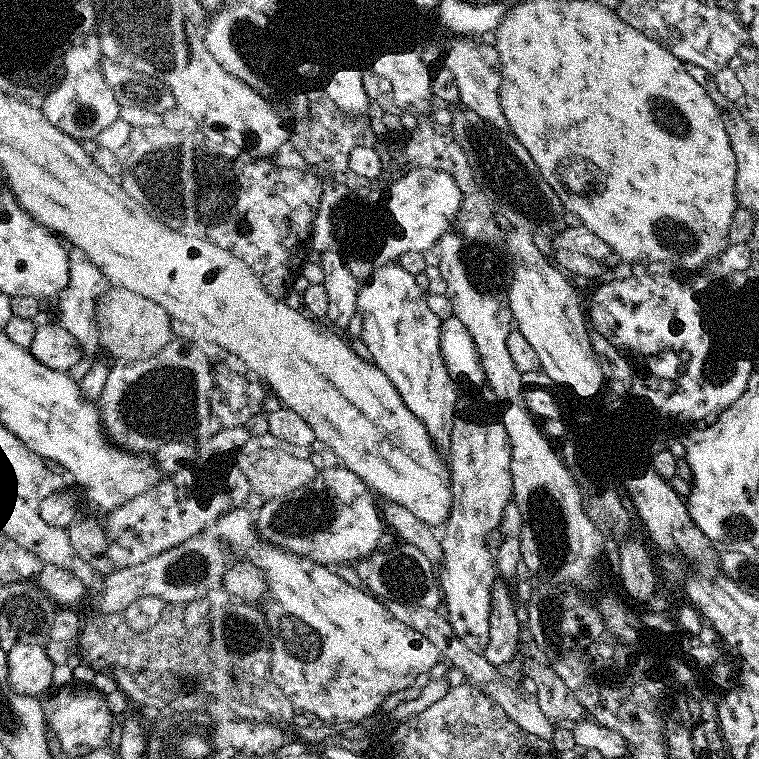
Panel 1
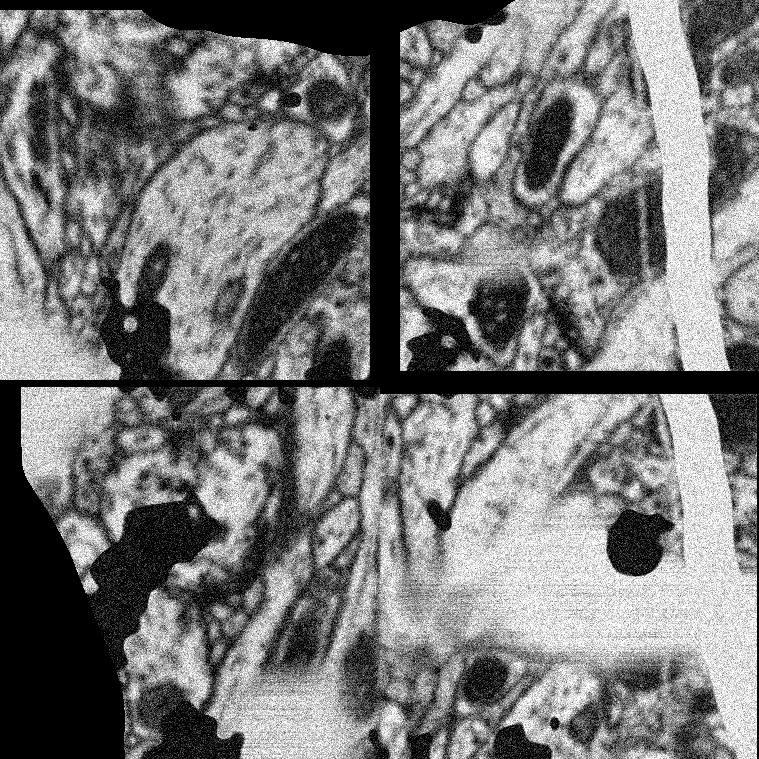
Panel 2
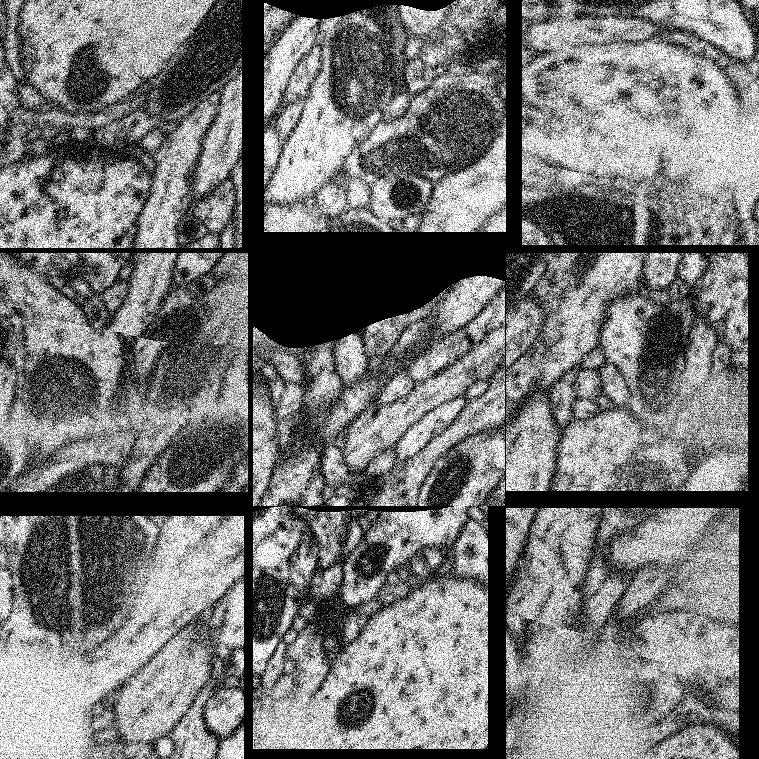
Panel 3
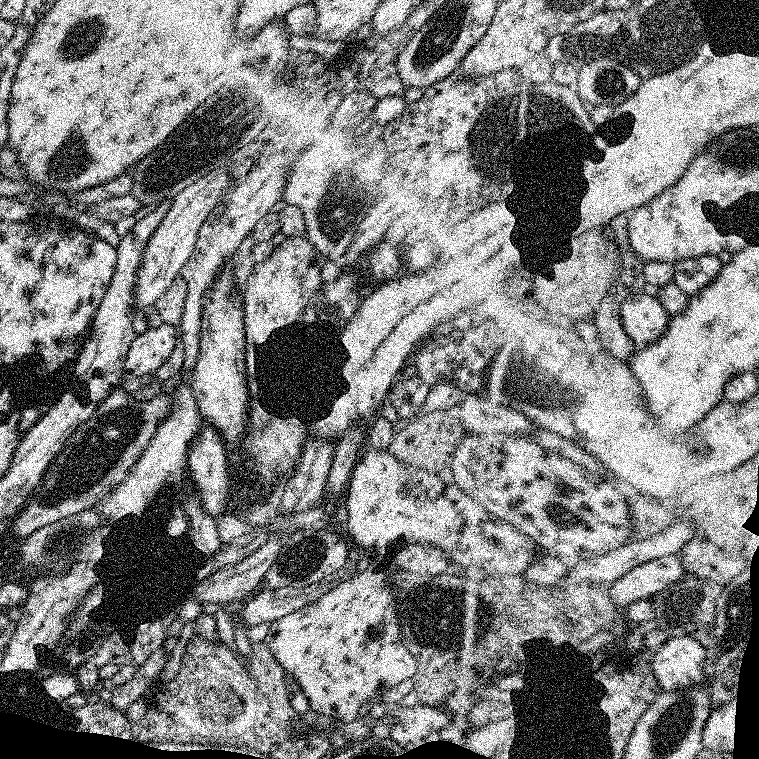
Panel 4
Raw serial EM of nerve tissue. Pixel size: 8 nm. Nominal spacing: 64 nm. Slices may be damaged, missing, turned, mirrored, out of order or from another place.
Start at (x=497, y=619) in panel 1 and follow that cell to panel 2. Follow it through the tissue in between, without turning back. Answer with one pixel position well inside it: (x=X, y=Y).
(x=393, y=729)

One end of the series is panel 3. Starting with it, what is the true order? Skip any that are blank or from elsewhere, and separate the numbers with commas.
3, 4, 2, 1

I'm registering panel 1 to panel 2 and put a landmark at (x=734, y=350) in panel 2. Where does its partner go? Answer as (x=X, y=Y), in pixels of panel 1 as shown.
(x=174, y=369)

